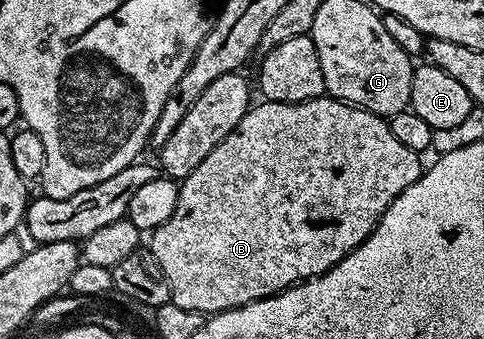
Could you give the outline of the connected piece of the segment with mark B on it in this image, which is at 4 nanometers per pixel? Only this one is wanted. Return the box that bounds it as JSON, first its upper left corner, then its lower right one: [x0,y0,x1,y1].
[150,97,422,313]

